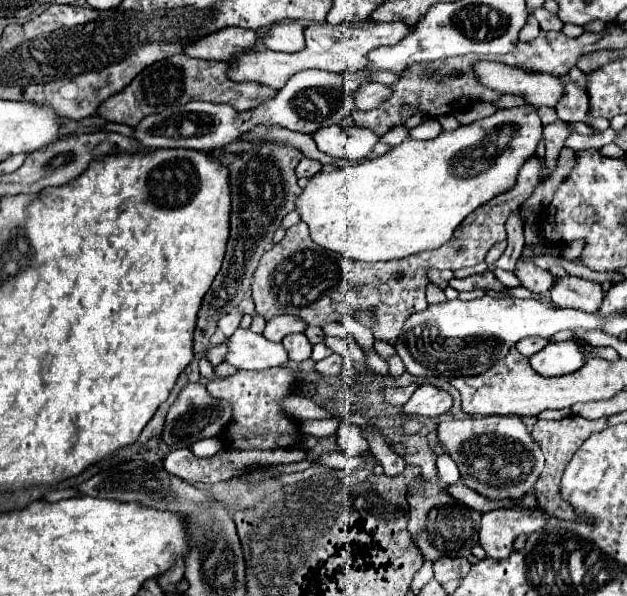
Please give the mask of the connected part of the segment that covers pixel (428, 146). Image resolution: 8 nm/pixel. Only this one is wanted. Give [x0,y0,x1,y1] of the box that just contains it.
[295,104,543,262]

